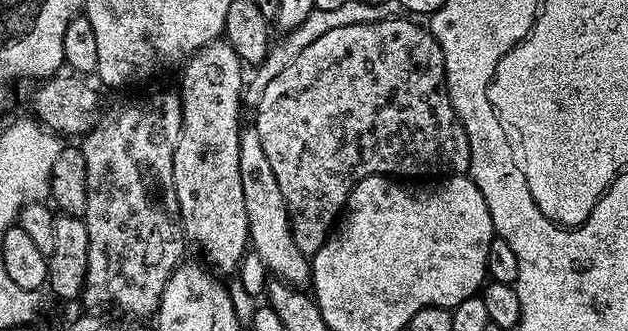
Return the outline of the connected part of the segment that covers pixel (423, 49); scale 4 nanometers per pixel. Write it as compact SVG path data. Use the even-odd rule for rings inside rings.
M385 17L382 21L357 21L354 25L337 25L334 29L319 34L310 45L303 46L298 51L297 58L290 65L283 66L266 83L265 90L257 101L255 127L259 131L259 143L263 143L263 151L275 171L275 179L279 179L279 187L283 191L289 222L295 235L295 244L299 251L310 255L317 253L319 247L323 247L323 243L329 238L335 222L342 216L345 200L348 199L355 183L376 173L392 175L398 179L440 179L465 175L469 171L471 147L467 131L463 131L463 123L459 123L459 115L455 107L451 107L451 99L445 86L443 51L424 24L416 25L415 22L404 21L401 17Z

